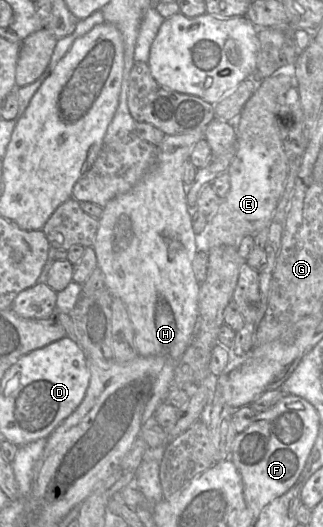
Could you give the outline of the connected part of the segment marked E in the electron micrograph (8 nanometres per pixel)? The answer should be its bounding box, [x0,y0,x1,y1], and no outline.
[202,74,296,248]

